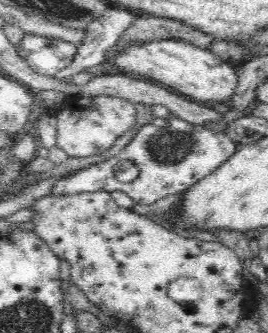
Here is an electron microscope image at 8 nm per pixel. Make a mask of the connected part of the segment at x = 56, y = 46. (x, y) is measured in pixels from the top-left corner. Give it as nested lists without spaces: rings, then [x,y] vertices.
[[[24,32],[23,40],[16,49],[19,52],[19,56],[23,58],[34,73],[37,73],[39,76],[45,75],[49,78],[55,78],[59,71],[63,71],[65,67],[69,67],[73,63],[78,47],[63,39],[53,39],[52,37]]]

